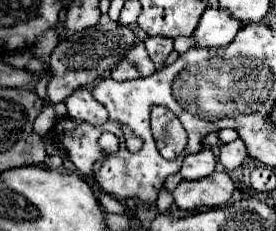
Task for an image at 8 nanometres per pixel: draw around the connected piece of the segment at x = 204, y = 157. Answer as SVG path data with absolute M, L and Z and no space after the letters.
M203 148L197 154L185 156L183 166L181 166L181 176L183 180L197 180L197 178L207 178L215 172L215 156L209 148Z

